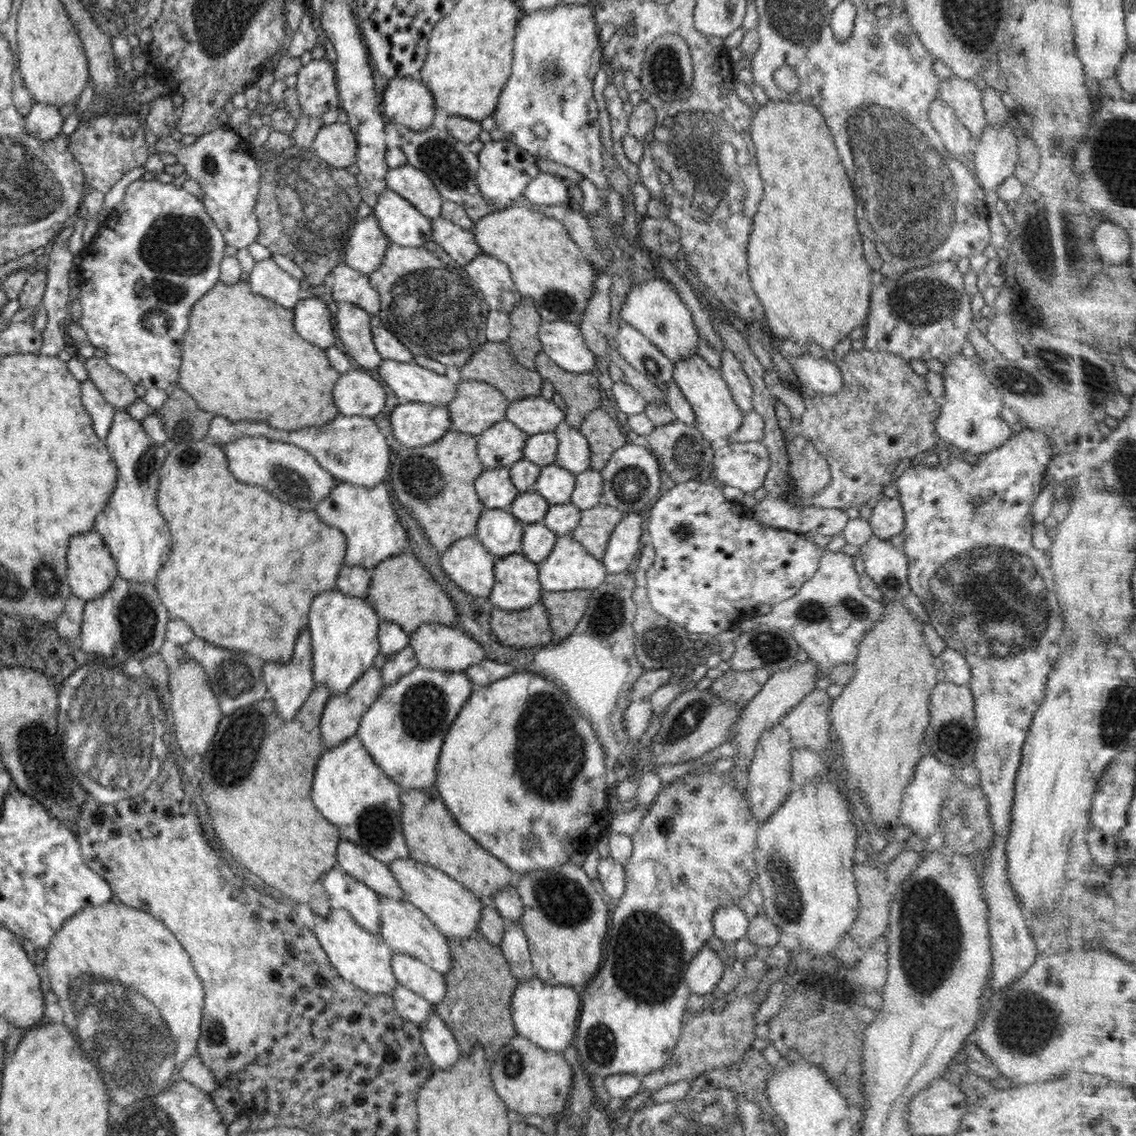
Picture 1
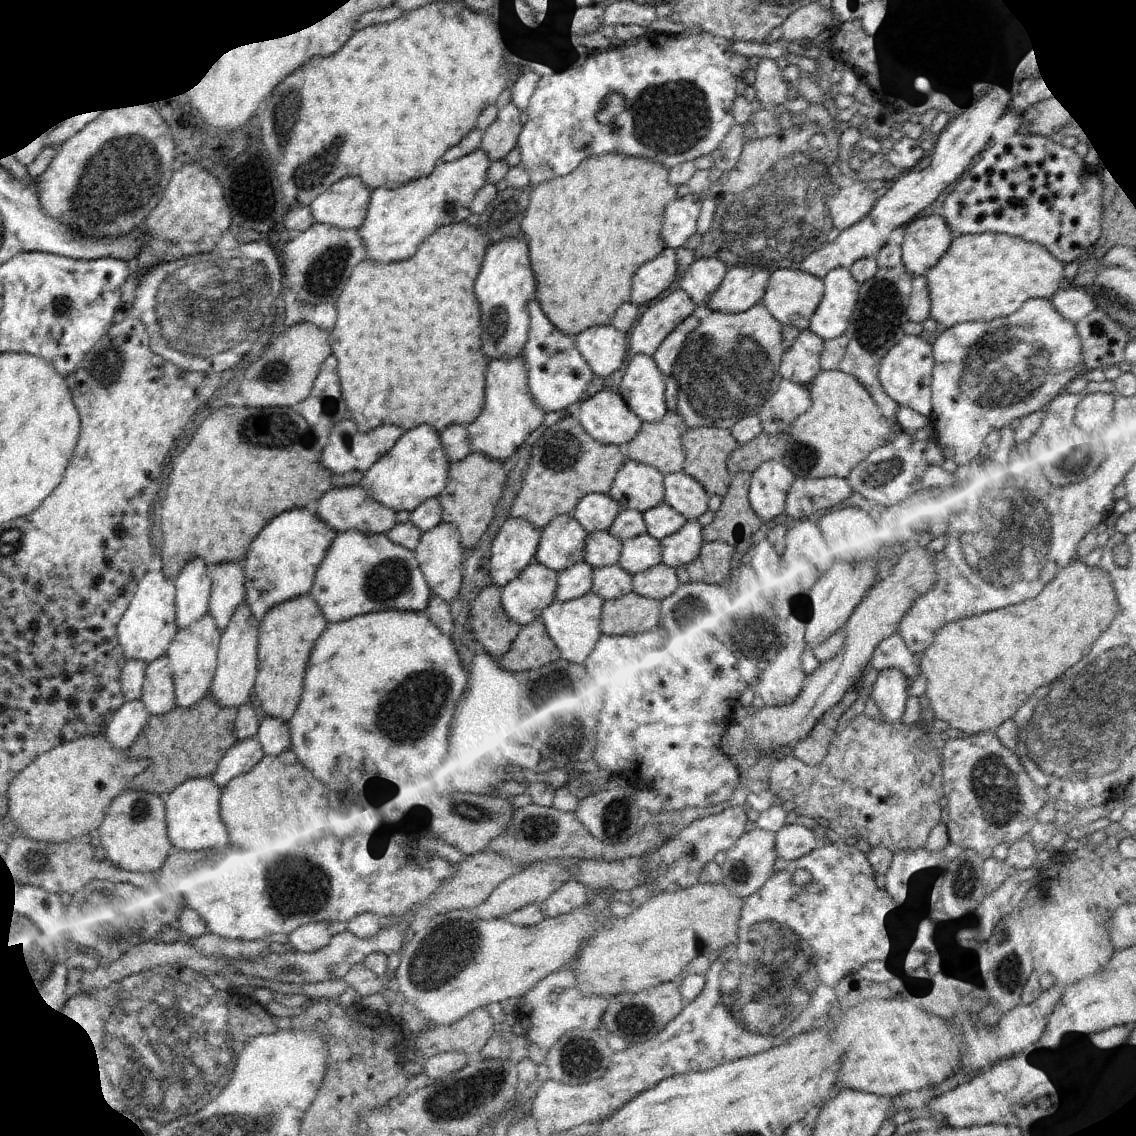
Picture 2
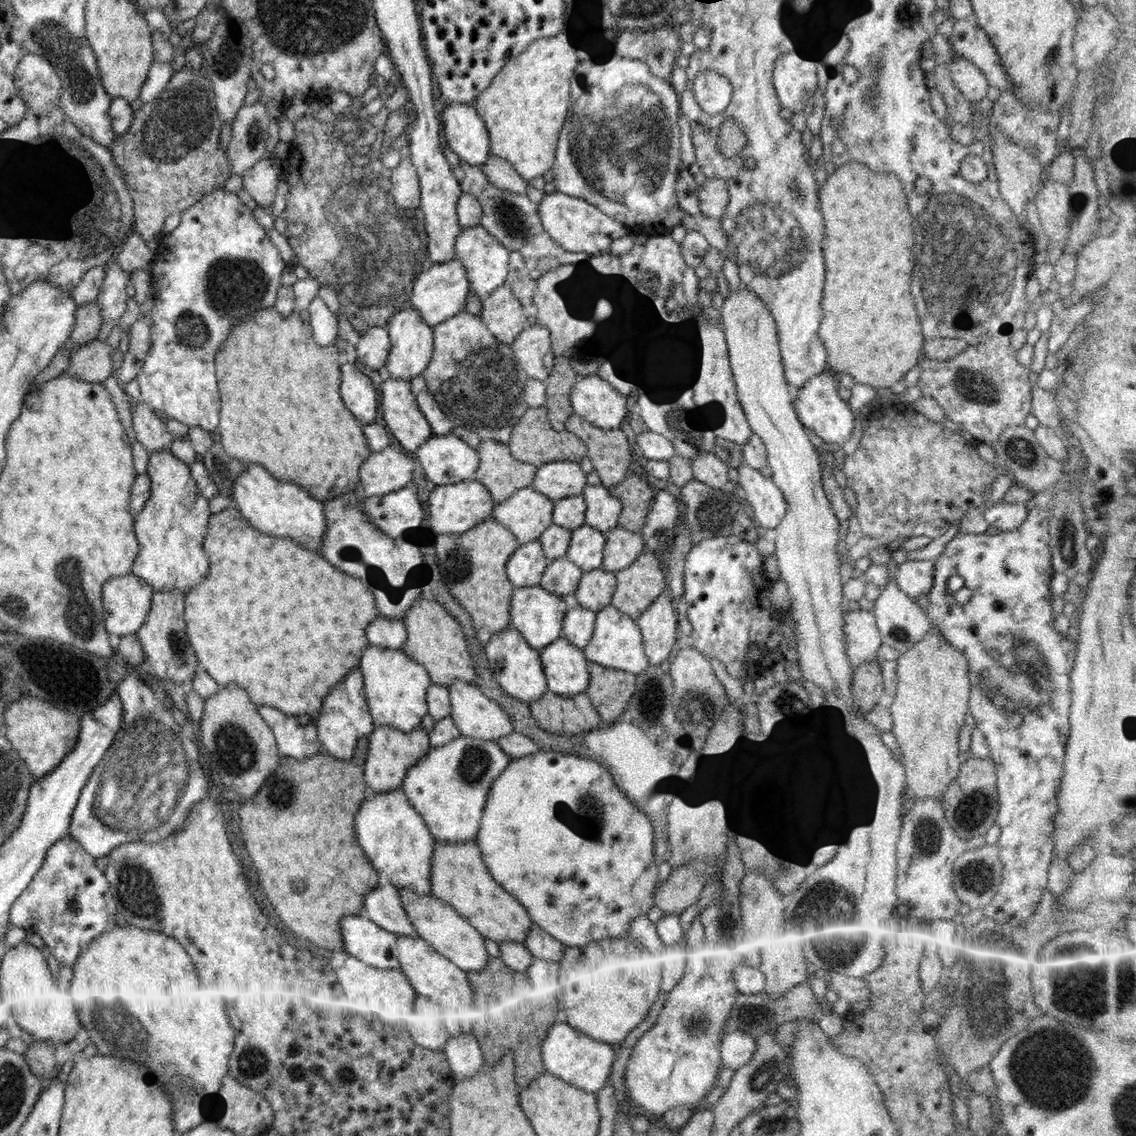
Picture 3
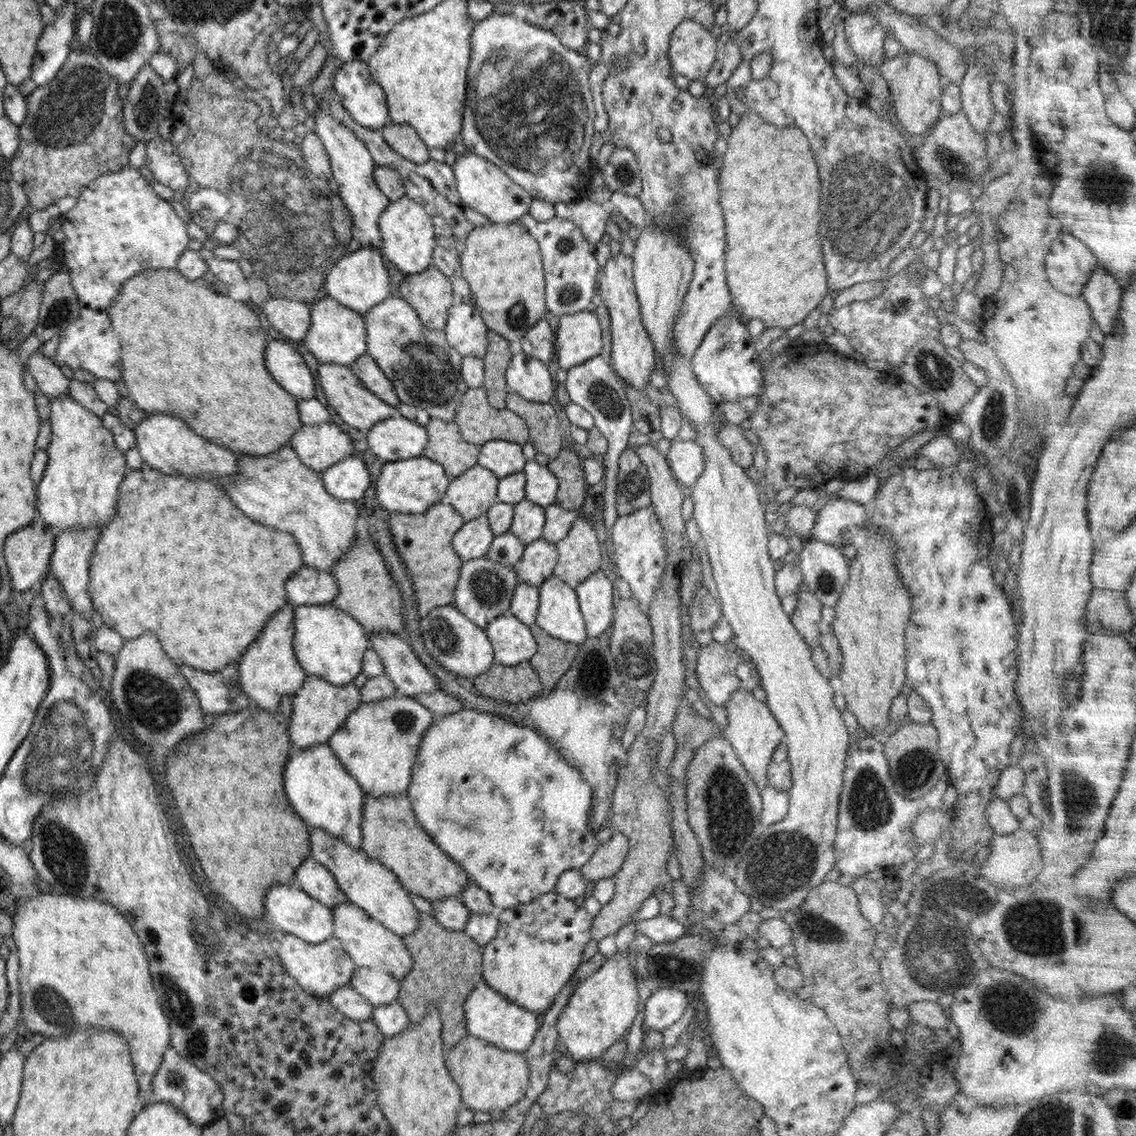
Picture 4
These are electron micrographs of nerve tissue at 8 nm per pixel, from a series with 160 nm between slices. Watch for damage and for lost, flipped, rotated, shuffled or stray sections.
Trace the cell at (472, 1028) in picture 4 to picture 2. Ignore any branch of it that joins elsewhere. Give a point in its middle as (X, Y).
(193, 822)

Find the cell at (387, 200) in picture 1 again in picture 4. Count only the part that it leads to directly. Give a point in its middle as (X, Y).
(361, 281)

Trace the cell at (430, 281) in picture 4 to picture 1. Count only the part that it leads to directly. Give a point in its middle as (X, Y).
(460, 244)

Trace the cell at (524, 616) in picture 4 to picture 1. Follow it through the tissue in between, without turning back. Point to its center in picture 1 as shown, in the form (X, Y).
(539, 542)

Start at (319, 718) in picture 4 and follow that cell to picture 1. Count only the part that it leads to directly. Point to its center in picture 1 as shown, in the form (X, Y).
(342, 715)

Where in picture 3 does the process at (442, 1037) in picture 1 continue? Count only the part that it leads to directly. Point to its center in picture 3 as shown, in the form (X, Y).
(464, 1054)

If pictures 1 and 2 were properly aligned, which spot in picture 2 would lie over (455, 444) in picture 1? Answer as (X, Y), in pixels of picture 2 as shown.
(612, 457)

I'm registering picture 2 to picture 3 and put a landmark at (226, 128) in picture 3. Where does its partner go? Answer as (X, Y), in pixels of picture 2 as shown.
(803, 22)

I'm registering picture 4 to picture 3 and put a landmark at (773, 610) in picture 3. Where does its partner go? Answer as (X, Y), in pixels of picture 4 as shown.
(704, 571)

